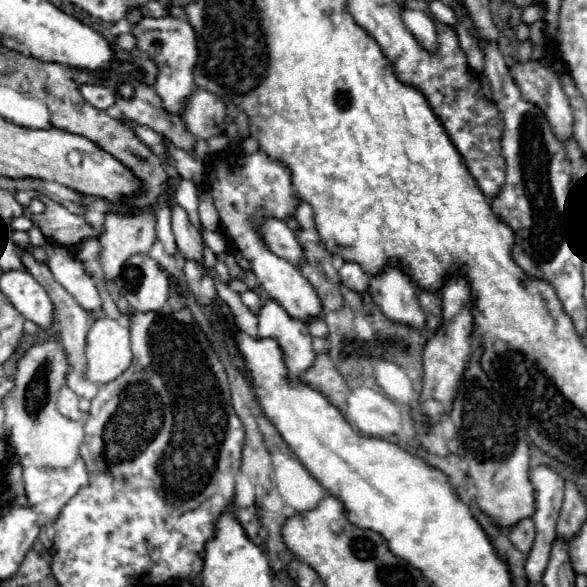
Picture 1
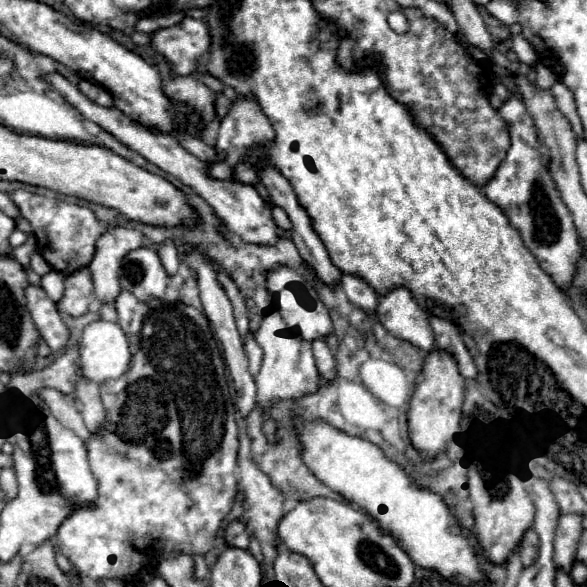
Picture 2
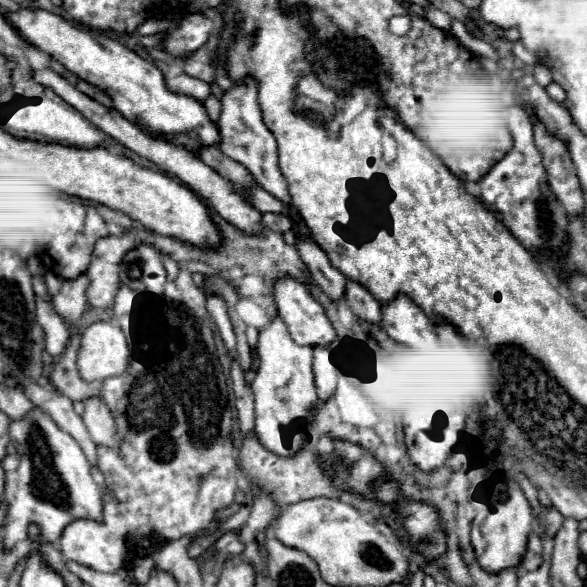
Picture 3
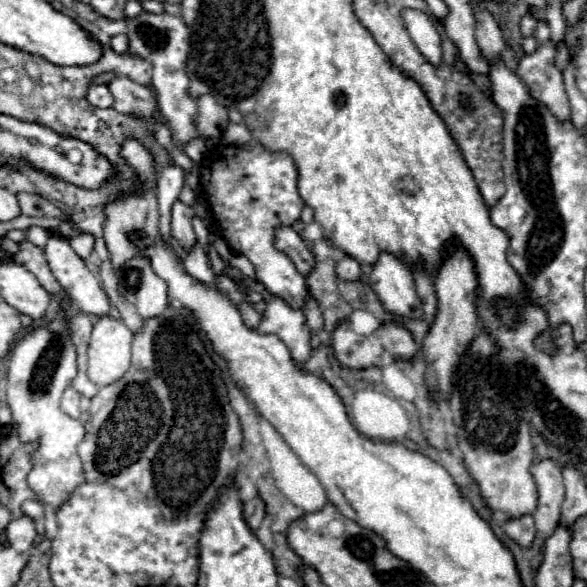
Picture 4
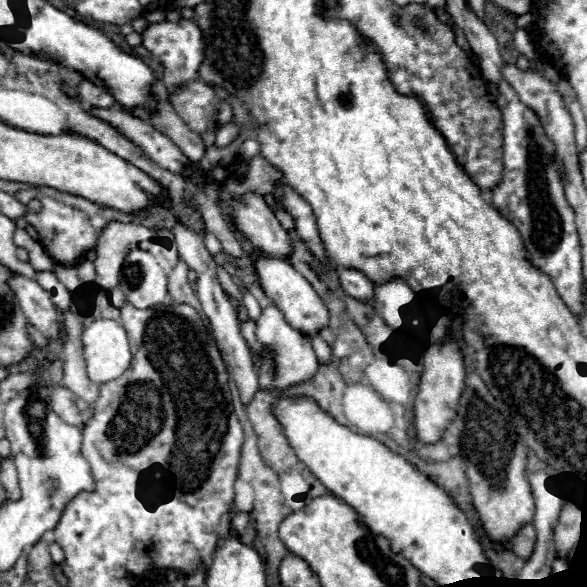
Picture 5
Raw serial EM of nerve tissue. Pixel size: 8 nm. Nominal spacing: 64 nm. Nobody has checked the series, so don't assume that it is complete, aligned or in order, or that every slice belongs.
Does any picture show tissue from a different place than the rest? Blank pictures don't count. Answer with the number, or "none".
none

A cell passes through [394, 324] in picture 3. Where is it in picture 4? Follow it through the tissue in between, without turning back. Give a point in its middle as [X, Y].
[392, 280]

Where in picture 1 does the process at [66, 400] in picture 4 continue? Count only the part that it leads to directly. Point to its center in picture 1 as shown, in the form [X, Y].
[68, 403]

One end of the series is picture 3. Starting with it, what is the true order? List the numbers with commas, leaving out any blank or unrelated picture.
3, 2, 5, 1, 4

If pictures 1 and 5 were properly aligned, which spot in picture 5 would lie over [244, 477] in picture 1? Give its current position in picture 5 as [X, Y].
[244, 477]

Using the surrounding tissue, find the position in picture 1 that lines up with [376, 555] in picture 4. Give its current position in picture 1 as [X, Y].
[376, 555]

